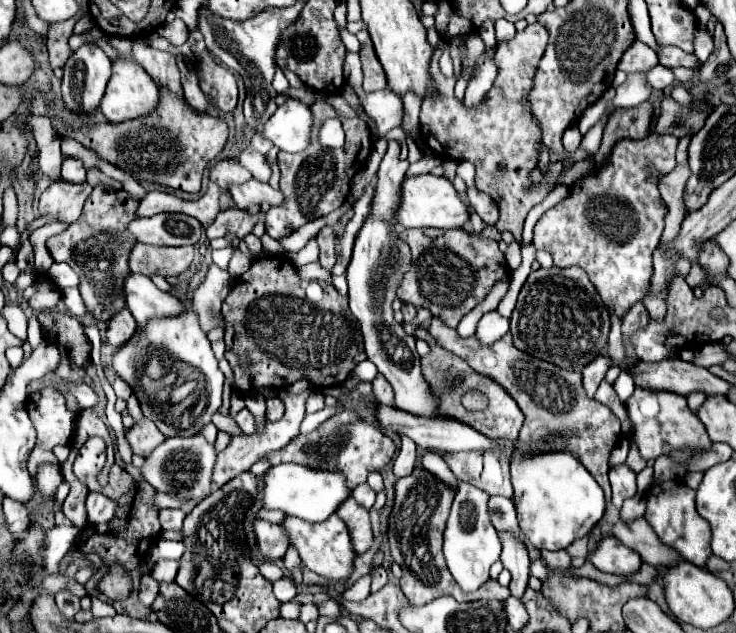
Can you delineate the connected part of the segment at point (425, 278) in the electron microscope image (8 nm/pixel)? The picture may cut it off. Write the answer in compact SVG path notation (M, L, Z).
M395 229L395 233L411 247L413 257L411 269L399 283L397 297L403 303L429 309L447 327L457 327L463 315L485 301L497 281L509 279L507 261L497 241L479 241L463 229L449 229L437 239L429 239L421 229Z

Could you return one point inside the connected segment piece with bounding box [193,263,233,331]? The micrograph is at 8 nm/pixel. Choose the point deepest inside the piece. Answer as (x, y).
(208, 296)

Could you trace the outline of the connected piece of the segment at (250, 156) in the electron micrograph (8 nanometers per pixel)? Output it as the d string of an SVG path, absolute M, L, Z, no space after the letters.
M245 149L243 155L241 155L241 161L253 173L255 179L259 179L263 183L269 183L269 179L271 179L271 167L267 165L267 161L265 161L263 155L257 155L255 151Z

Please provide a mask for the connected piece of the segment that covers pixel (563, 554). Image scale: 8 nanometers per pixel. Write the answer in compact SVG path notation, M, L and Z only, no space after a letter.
M563 549L563 551L541 551L541 559L545 559L545 563L549 567L561 567L561 569L569 569L571 567L571 555Z

